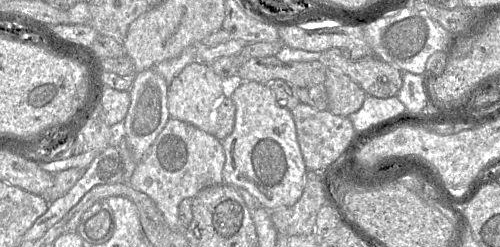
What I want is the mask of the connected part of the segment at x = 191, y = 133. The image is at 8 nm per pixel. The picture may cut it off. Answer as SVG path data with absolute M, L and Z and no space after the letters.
M169 118L164 129L156 137L143 158L137 163L130 178L130 185L150 197L172 230L180 230L178 208L185 198L193 198L204 188L220 185L224 182L222 171L225 164L225 154L222 141L190 123Z

